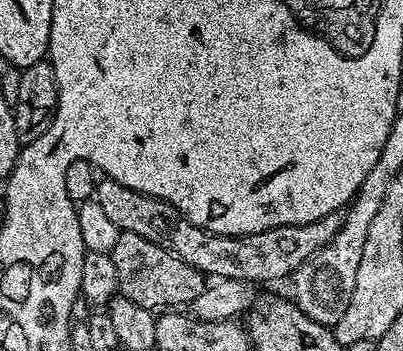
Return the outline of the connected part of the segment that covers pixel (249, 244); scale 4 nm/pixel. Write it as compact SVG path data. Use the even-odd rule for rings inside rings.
M108 178L98 179L95 199L99 206L103 206L107 218L115 222L118 233L139 234L139 238L155 242L155 246L175 254L187 262L187 266L205 273L206 277L241 280L254 286L265 284L268 280L281 280L284 276L285 279L292 277L295 269L303 266L303 262L307 262L319 250L323 250L331 238L335 238L343 219L341 212L332 212L315 222L275 226L259 234L224 236L203 230L195 226L195 222L187 222L187 218L183 218L175 206Z

